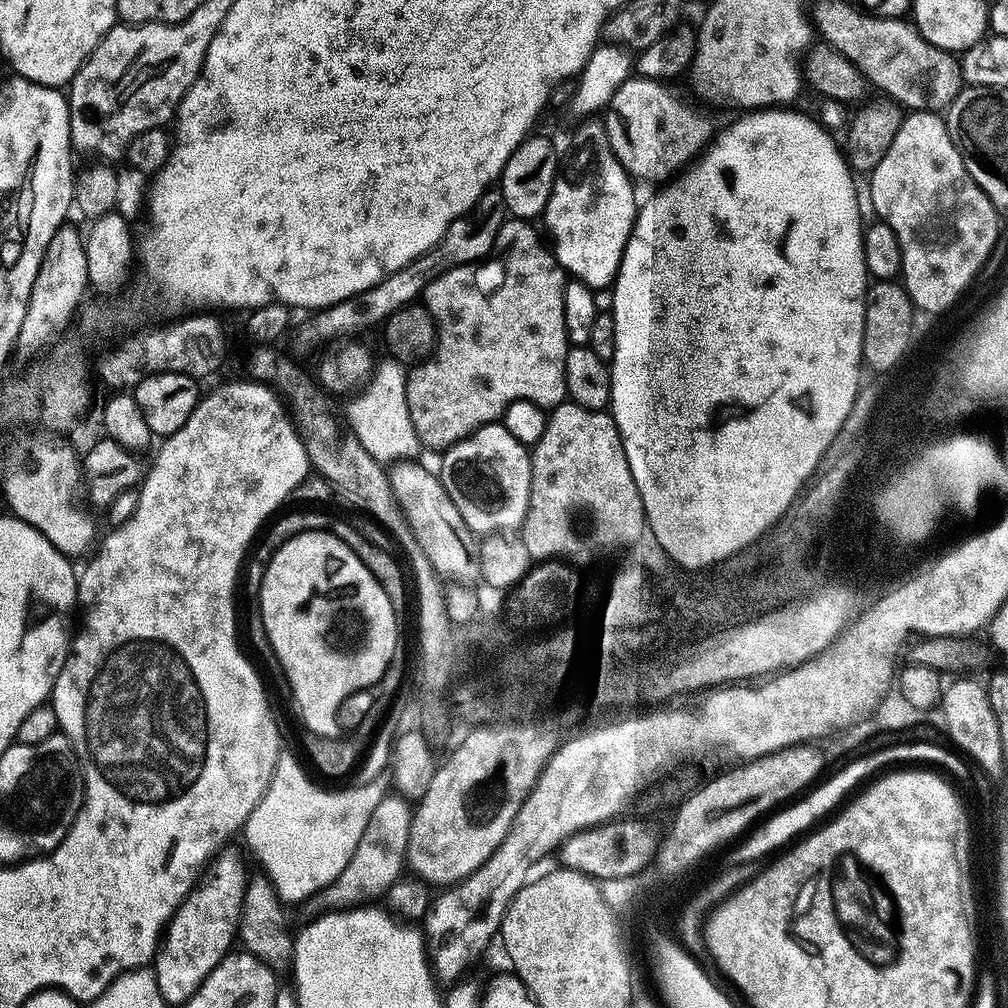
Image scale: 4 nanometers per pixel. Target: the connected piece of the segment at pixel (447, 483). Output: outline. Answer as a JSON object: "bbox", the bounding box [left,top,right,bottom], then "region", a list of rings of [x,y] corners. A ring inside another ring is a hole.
{"bbox":[438,423,532,534],"region":[[[503,423],[484,424],[477,432],[472,432],[441,456],[444,457],[440,460],[440,468],[438,467],[440,485],[444,487],[446,494],[450,494],[450,502],[458,506],[458,514],[462,514],[462,522],[466,522],[469,533],[504,534],[507,533],[507,528],[519,529],[530,498],[532,457],[526,445],[518,442],[518,438],[514,438],[514,434],[510,434]]]}

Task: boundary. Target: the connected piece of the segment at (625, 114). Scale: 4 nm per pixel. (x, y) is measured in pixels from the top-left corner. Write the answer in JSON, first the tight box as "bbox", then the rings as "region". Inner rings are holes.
{"bbox":[603,78,710,182],"region":[[[629,78],[622,86],[618,86],[618,90],[614,94],[614,98],[609,102],[606,111],[603,113],[604,129],[608,135],[610,146],[614,150],[614,154],[618,158],[618,162],[624,167],[629,176],[640,180],[660,180],[659,182],[667,181],[669,178],[675,177],[689,162],[696,159],[701,152],[704,151],[710,140],[710,132],[708,136],[708,120],[704,116],[699,116],[692,108],[687,108],[674,93],[671,92],[667,83],[659,80],[646,80],[643,78]]]}

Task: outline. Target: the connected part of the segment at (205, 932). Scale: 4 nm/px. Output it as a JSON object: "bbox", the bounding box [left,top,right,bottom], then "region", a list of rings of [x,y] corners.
{"bbox":[154,847,250,1006],"region":[[[221,847],[208,861],[200,879],[188,891],[188,897],[178,906],[162,933],[154,957],[154,971],[165,1005],[183,1006],[199,990],[202,982],[206,982],[210,970],[214,970],[214,966],[218,966],[237,943],[250,873],[244,865],[245,853],[232,847]]]}

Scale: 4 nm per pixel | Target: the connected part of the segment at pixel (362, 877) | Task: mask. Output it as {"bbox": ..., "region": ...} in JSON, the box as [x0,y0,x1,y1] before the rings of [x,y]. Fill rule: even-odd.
{"bbox":[318,794,413,910],"region":[[[385,794],[382,802],[374,806],[374,814],[370,814],[370,822],[366,822],[362,842],[358,842],[358,850],[354,850],[354,858],[346,862],[346,870],[342,870],[336,881],[319,893],[318,901],[320,900],[321,909],[347,910],[379,901],[397,880],[401,879],[403,872],[400,871],[405,871],[408,858],[412,813],[413,809],[409,801],[403,796]]]}

